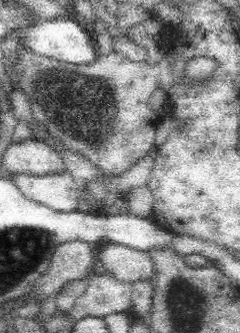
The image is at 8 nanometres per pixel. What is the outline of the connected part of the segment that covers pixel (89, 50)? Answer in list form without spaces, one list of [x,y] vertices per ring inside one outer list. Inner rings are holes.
[[[59,17],[55,21],[39,21],[39,25],[21,33],[23,39],[41,55],[73,63],[79,67],[91,67],[99,61],[97,35],[91,39],[89,31],[77,21]]]

